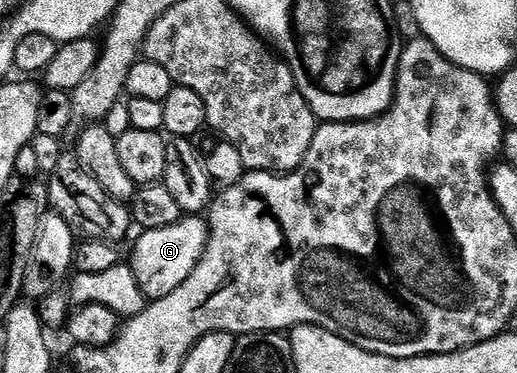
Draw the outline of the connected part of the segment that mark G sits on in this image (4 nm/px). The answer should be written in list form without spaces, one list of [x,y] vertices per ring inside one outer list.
[[[185,214],[174,225],[162,229],[141,230],[132,247],[130,266],[145,300],[151,301],[174,293],[190,273],[202,261],[202,253],[208,244],[208,220],[200,215]]]

